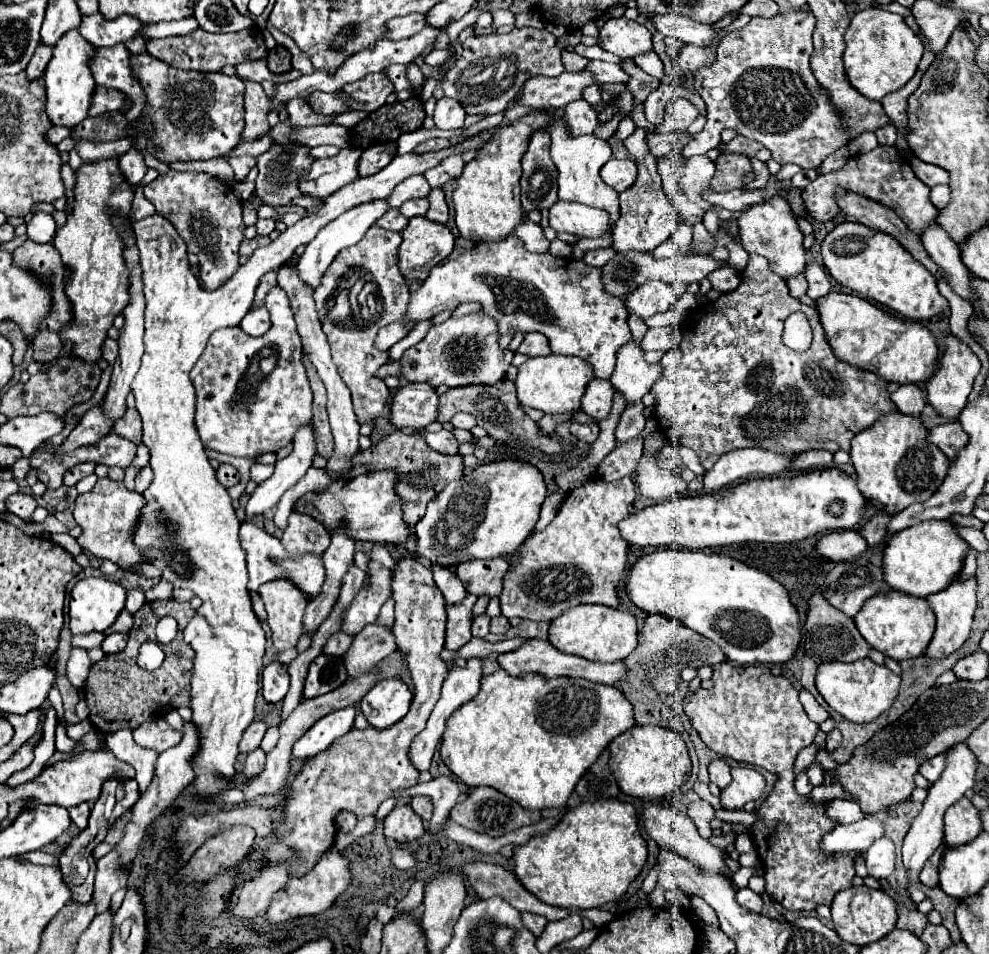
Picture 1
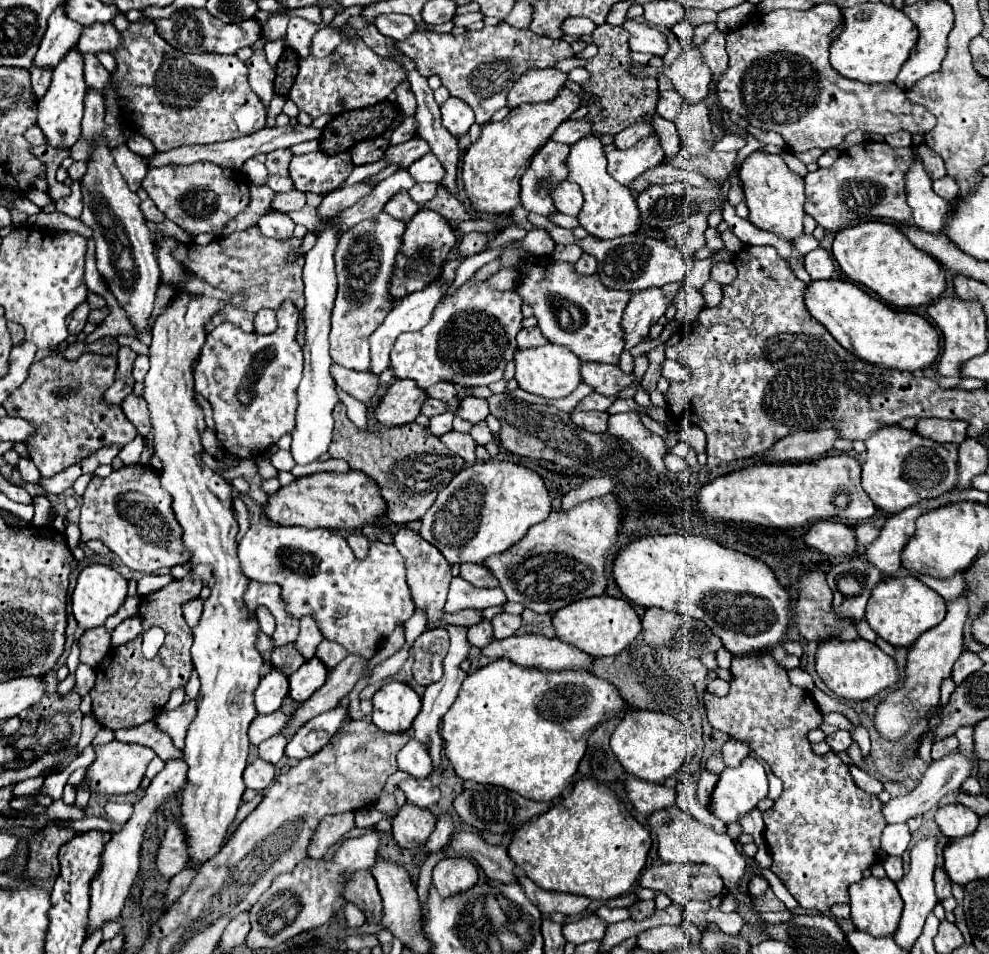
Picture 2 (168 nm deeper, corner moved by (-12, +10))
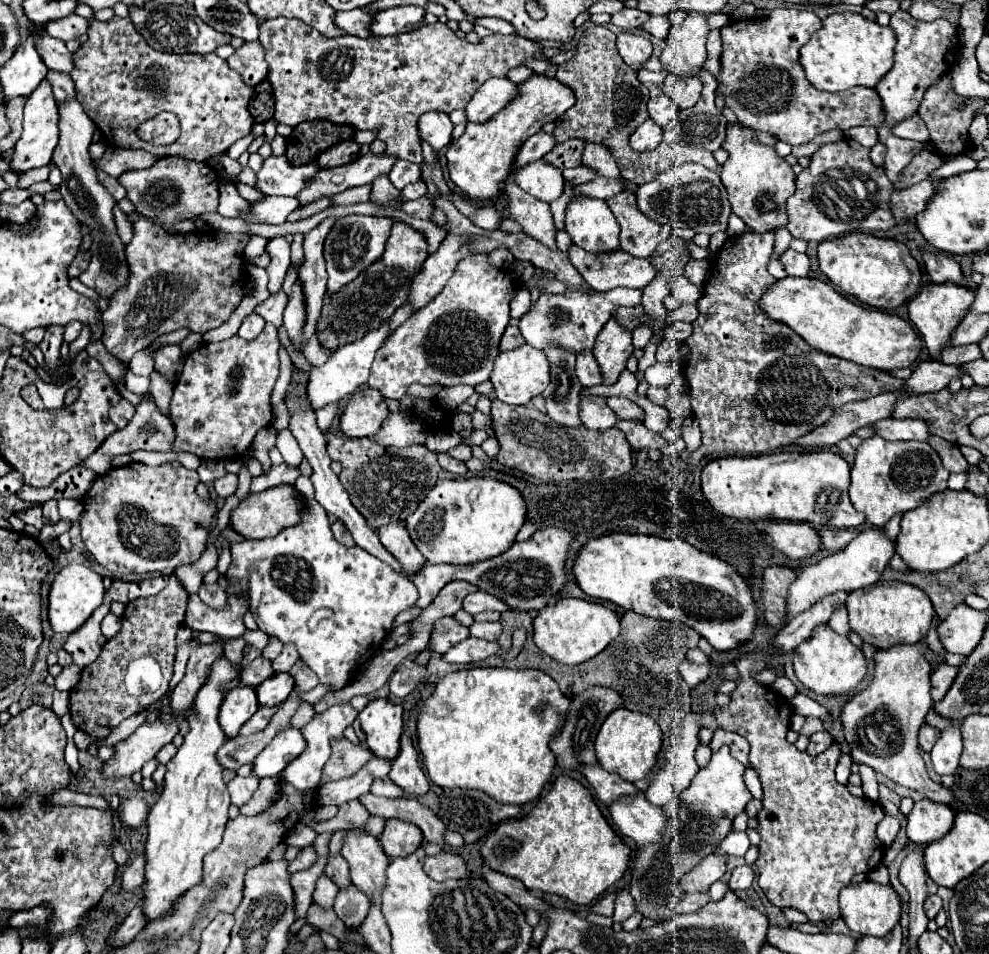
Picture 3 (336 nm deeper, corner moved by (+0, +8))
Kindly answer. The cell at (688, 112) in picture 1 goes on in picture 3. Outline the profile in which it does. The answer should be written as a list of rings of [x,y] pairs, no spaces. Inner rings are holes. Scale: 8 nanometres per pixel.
[[[689,12],[679,26],[671,28],[667,36],[667,48],[663,50],[661,56],[667,66],[667,72],[687,76],[701,70],[707,58],[705,52],[707,34],[709,34],[707,14],[699,12]]]

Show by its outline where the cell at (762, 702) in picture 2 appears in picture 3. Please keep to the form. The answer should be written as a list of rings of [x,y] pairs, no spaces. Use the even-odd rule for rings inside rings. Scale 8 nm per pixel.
[[[757,654],[749,658],[739,658],[735,666],[739,668],[741,680],[737,682],[735,692],[731,694],[731,704],[723,708],[715,708],[713,714],[721,728],[733,730],[747,738],[751,744],[749,762],[753,770],[757,772],[761,786],[763,786],[763,810],[757,814],[761,834],[759,844],[759,860],[757,866],[757,882],[761,890],[765,892],[767,900],[779,908],[795,908],[811,922],[825,922],[825,920],[837,920],[841,916],[839,912],[839,892],[849,884],[849,880],[855,874],[867,874],[875,870],[883,860],[883,844],[879,842],[875,828],[883,820],[885,812],[877,802],[855,798],[849,794],[849,790],[835,780],[835,766],[839,762],[839,748],[827,748],[827,752],[819,756],[809,756],[807,752],[797,750],[793,744],[787,742],[787,730],[789,730],[789,718],[791,718],[791,706],[789,700],[777,694],[773,688],[761,686],[751,678],[753,670],[765,670],[765,662],[769,660],[769,654]]]

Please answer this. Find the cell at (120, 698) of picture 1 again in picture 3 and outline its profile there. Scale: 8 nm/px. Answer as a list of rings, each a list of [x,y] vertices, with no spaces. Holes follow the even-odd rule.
[[[171,576],[159,594],[137,598],[125,606],[119,634],[105,642],[99,658],[83,668],[79,684],[71,690],[71,718],[77,730],[83,730],[91,738],[105,738],[119,722],[145,710],[167,692],[175,662],[175,636],[185,622],[187,598],[185,588]],[[97,716],[107,716],[109,726],[97,726]]]

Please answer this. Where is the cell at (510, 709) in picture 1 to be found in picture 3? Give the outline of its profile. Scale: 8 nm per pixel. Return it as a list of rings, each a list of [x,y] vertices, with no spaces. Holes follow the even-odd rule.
[[[471,668],[451,672],[435,684],[435,692],[425,700],[417,716],[417,748],[427,776],[441,788],[471,788],[487,792],[503,804],[533,802],[545,782],[549,782],[555,756],[549,748],[551,736],[559,734],[561,718],[569,708],[553,678],[539,670],[511,668]]]

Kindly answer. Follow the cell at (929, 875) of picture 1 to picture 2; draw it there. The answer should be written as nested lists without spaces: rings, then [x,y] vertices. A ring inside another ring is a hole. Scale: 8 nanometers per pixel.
[[[941,866],[935,868],[935,894],[939,900],[951,896],[951,880],[947,878],[947,874]]]

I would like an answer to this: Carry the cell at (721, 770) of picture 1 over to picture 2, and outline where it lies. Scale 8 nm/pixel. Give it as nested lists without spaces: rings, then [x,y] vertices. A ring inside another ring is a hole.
[[[729,740],[725,746],[723,746],[723,762],[725,762],[725,766],[731,766],[731,768],[735,768],[735,766],[739,766],[741,762],[743,762],[743,758],[747,758],[749,756],[749,746],[745,744],[745,742],[741,742],[741,740]]]

